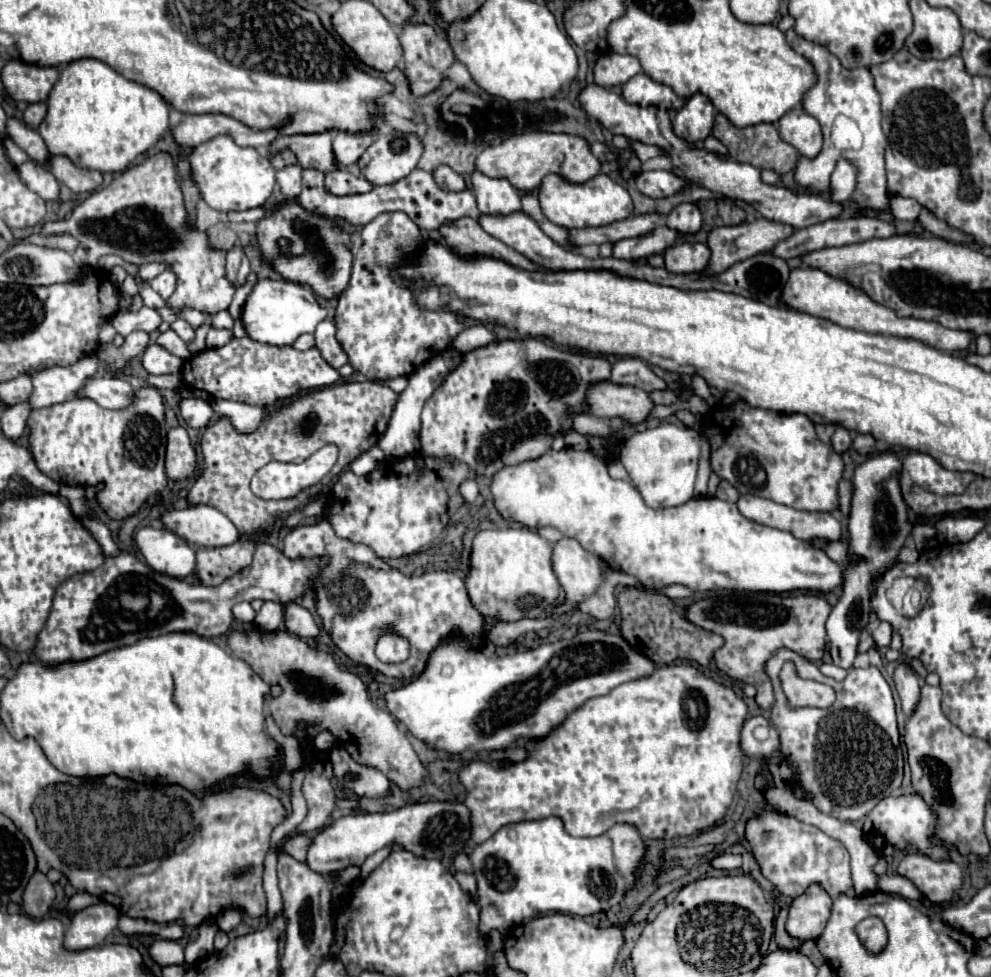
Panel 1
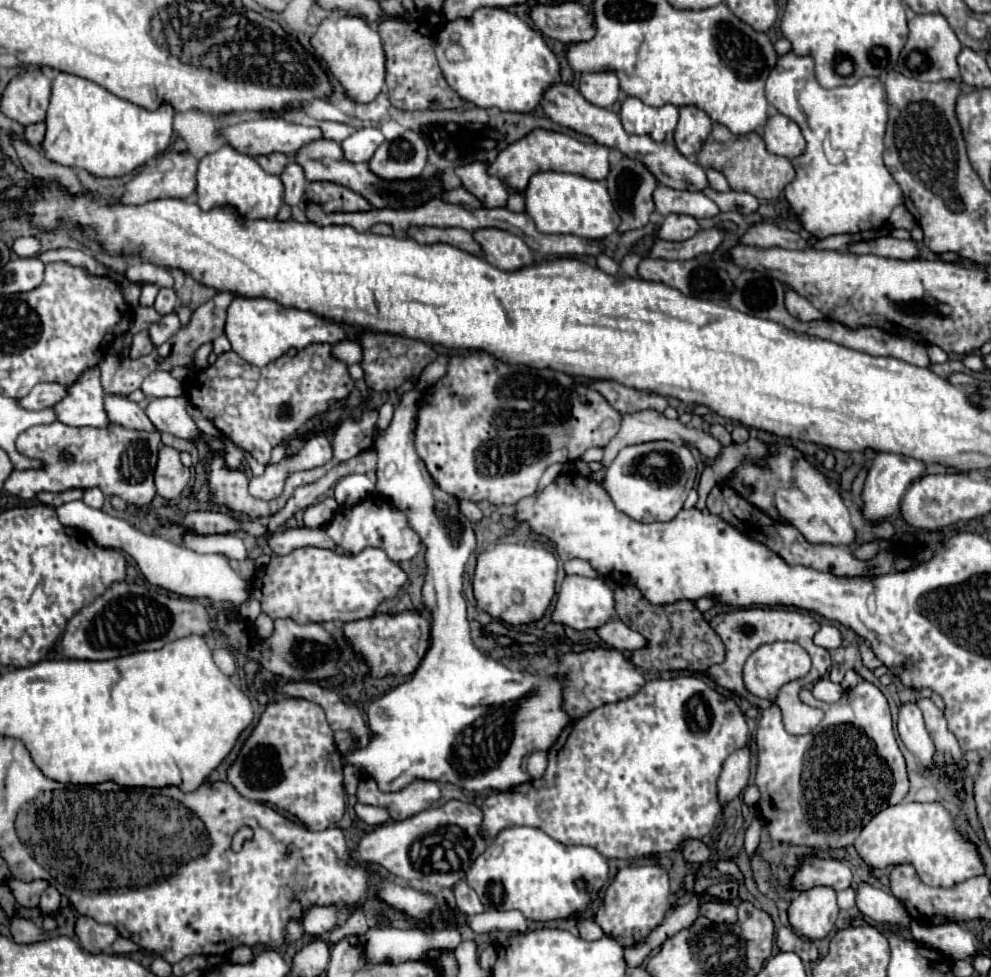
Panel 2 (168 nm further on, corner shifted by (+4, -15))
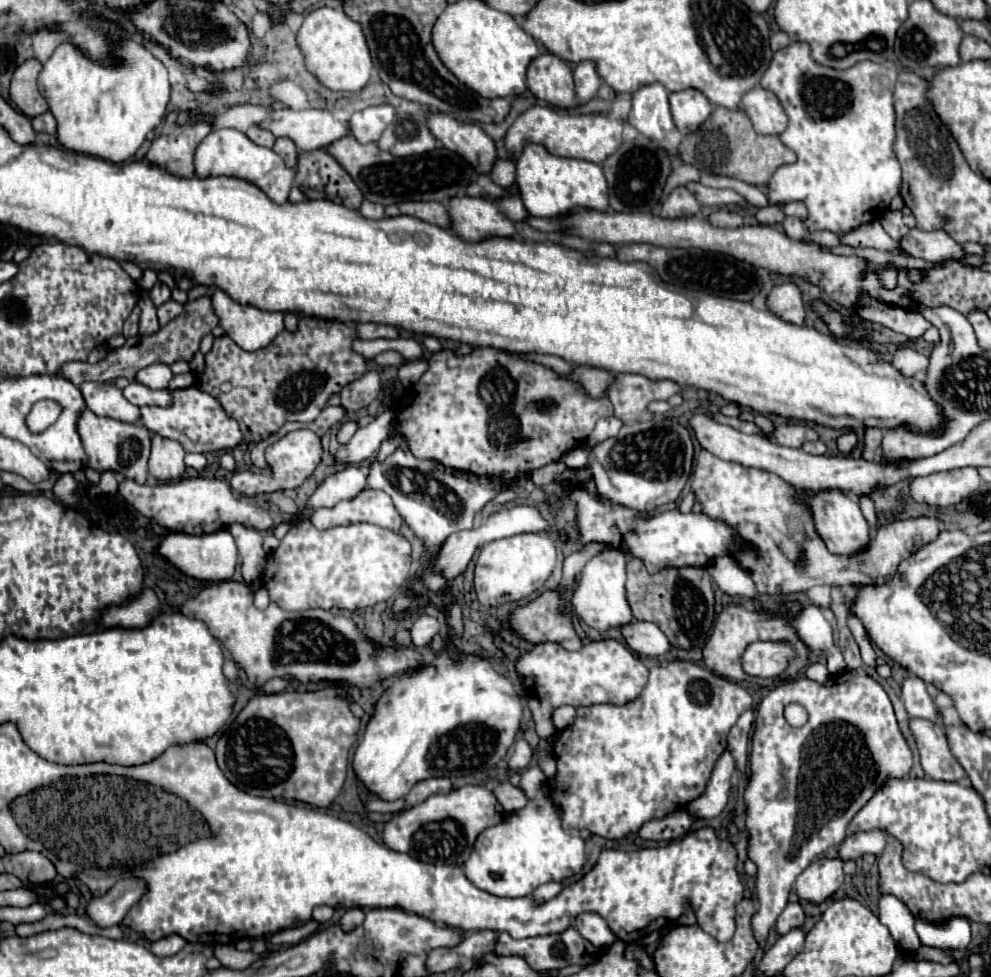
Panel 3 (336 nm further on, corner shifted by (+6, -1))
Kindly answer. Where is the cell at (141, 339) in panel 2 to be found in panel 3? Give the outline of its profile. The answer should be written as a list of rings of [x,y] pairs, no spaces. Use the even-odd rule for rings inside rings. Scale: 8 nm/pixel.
[[[144,293],[138,301],[138,307],[142,309],[142,315],[140,315],[140,335],[152,335],[156,333],[160,327],[158,327],[158,319],[156,319],[156,307],[154,303],[150,301],[150,297]]]

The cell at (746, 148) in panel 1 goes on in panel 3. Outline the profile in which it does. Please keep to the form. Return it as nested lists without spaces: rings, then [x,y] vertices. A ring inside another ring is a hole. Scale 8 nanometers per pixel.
[[[716,107],[710,119],[698,131],[682,139],[678,155],[684,163],[694,165],[700,171],[736,177],[750,185],[766,185],[778,167],[796,161],[794,151],[790,151],[780,137],[758,135],[744,111],[730,111],[722,107]]]

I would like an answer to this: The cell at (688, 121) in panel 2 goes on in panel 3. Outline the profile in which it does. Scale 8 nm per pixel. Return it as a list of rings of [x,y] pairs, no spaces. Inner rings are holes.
[[[696,89],[670,93],[670,109],[674,125],[682,135],[696,131],[702,125],[702,121],[706,121],[708,115],[712,113],[712,105]]]

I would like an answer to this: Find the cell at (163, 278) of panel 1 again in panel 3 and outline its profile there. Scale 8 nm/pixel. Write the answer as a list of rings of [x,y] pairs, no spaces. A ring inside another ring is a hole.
[[[156,283],[152,289],[150,289],[150,299],[154,301],[154,305],[162,305],[170,299],[170,287],[164,285],[164,283]]]

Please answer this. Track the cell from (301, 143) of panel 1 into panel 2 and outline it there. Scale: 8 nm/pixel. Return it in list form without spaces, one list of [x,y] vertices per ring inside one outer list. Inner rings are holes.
[[[318,139],[316,143],[308,143],[308,147],[302,147],[296,155],[296,161],[302,165],[306,179],[312,181],[332,181],[340,183],[358,195],[364,195],[368,203],[372,203],[374,209],[404,209],[404,207],[422,207],[428,203],[428,199],[440,199],[442,193],[446,191],[442,185],[442,179],[438,175],[434,177],[416,177],[416,179],[406,179],[406,181],[388,181],[380,179],[374,175],[368,167],[368,163],[350,163],[344,157],[342,147],[336,141],[330,139]]]

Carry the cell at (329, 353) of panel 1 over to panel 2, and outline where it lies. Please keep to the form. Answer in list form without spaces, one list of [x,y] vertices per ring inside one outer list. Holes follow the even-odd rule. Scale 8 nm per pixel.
[[[342,341],[342,343],[334,345],[332,353],[348,365],[362,361],[362,347],[356,341]]]

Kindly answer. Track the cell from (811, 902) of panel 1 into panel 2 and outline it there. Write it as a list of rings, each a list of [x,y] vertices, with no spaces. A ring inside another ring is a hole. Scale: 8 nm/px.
[[[812,887],[802,891],[788,909],[788,919],[798,935],[808,939],[826,937],[836,923],[838,905],[832,887]]]

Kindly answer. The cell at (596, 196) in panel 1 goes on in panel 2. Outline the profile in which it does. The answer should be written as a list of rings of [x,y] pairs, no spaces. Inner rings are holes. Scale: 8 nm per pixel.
[[[540,171],[530,177],[524,191],[526,213],[534,219],[536,229],[556,235],[576,235],[584,239],[600,239],[614,233],[620,225],[620,217],[612,207],[612,199],[600,181],[586,179],[572,173]]]

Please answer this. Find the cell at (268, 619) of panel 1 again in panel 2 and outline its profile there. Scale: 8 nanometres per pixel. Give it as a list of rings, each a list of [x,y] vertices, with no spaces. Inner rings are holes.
[[[264,613],[258,615],[258,619],[254,621],[254,625],[256,625],[256,633],[258,633],[260,637],[268,637],[268,635],[272,635],[272,631],[274,631],[274,621],[272,621],[268,615],[264,615]]]

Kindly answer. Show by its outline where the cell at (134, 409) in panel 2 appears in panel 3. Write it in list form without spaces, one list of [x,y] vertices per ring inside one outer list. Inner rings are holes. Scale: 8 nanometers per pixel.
[[[196,385],[182,391],[174,391],[172,397],[174,397],[174,405],[170,405],[170,409],[140,407],[140,423],[148,427],[152,433],[178,441],[186,451],[192,453],[220,451],[220,449],[236,447],[242,441],[242,431],[238,433],[238,423],[224,413],[224,409],[214,397],[202,393]]]

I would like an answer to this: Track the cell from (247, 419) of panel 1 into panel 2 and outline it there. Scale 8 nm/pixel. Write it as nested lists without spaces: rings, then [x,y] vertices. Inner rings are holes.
[[[226,441],[224,449],[226,449],[226,455],[224,455],[226,465],[228,465],[230,469],[240,469],[240,465],[242,465],[242,457],[244,457],[244,451],[242,451],[238,445],[234,445],[232,441]]]

